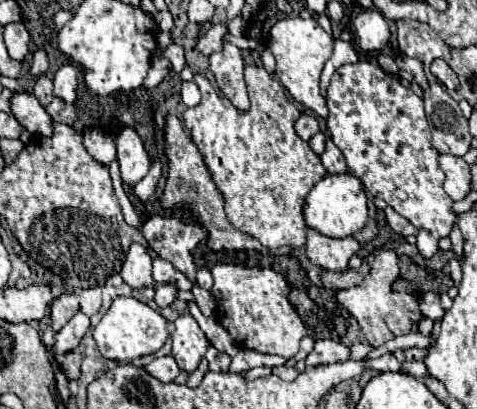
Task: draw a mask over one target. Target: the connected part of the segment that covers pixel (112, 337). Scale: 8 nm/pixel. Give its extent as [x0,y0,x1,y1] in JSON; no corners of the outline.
[94,297,170,363]

